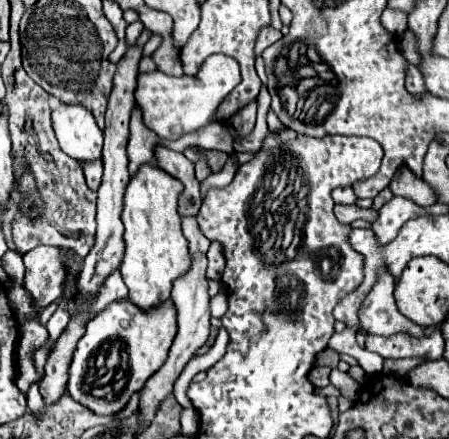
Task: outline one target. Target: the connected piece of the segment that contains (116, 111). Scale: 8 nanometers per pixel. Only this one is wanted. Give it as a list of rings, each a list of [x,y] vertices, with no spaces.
[[[131,46],[125,56],[117,64],[115,80],[113,80],[113,90],[109,96],[109,106],[105,114],[105,146],[103,146],[103,182],[99,186],[99,200],[97,200],[97,238],[95,246],[89,252],[89,256],[83,262],[83,270],[79,276],[79,294],[77,296],[93,296],[99,286],[105,282],[107,274],[117,270],[123,260],[123,222],[121,222],[121,212],[123,212],[123,194],[129,182],[129,172],[127,172],[127,140],[129,140],[129,118],[135,108],[135,98],[133,92],[137,88],[137,78],[139,78],[139,62],[143,58],[143,46]]]

